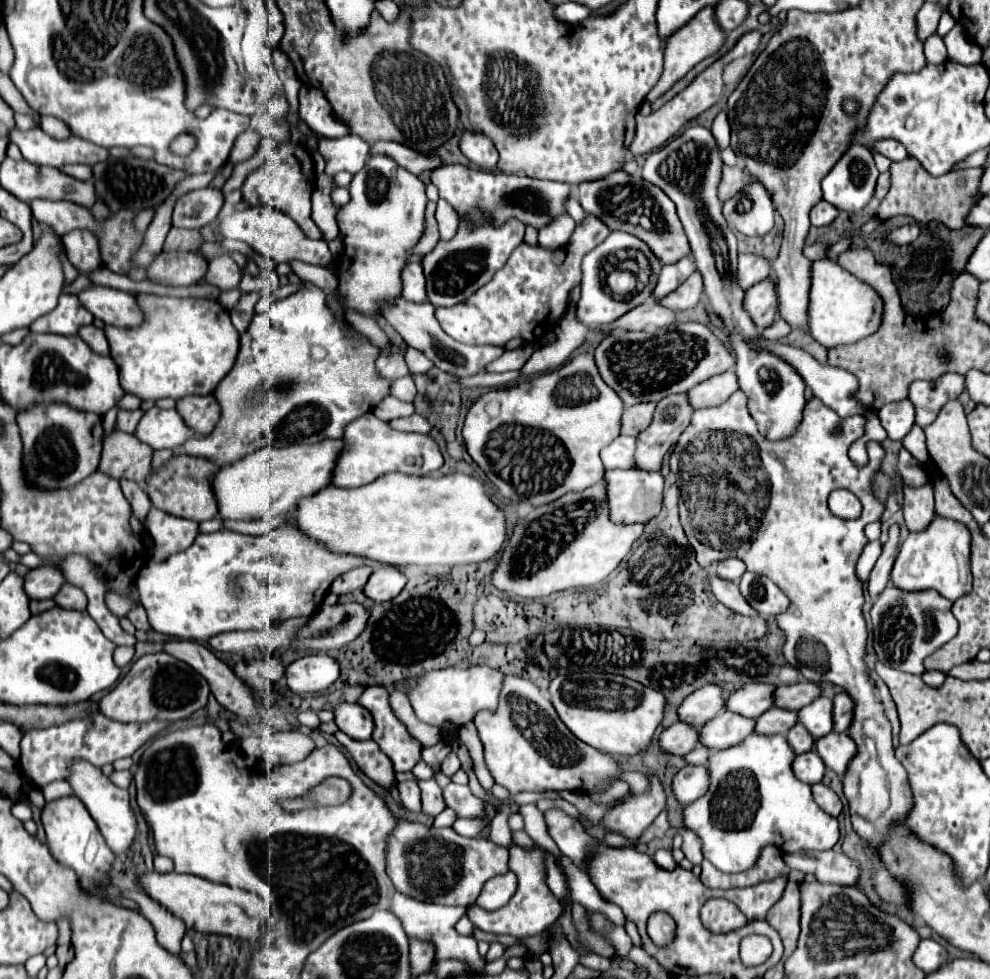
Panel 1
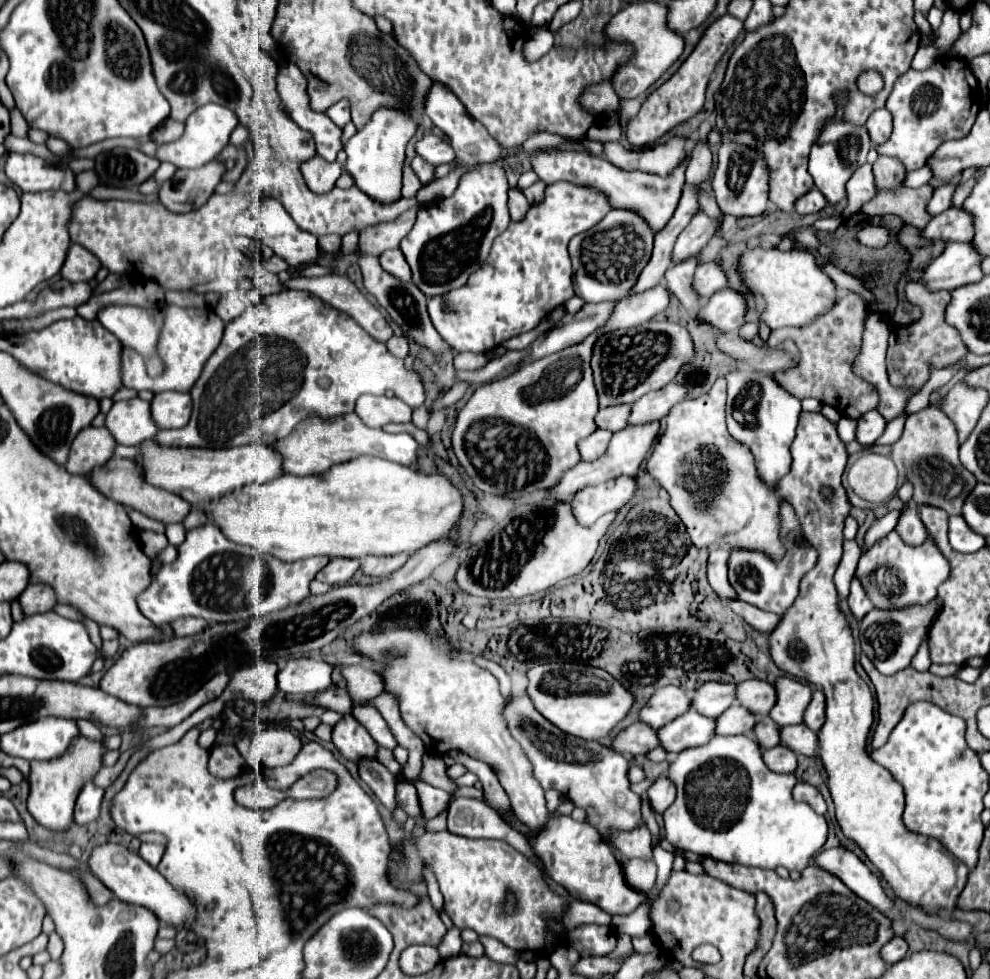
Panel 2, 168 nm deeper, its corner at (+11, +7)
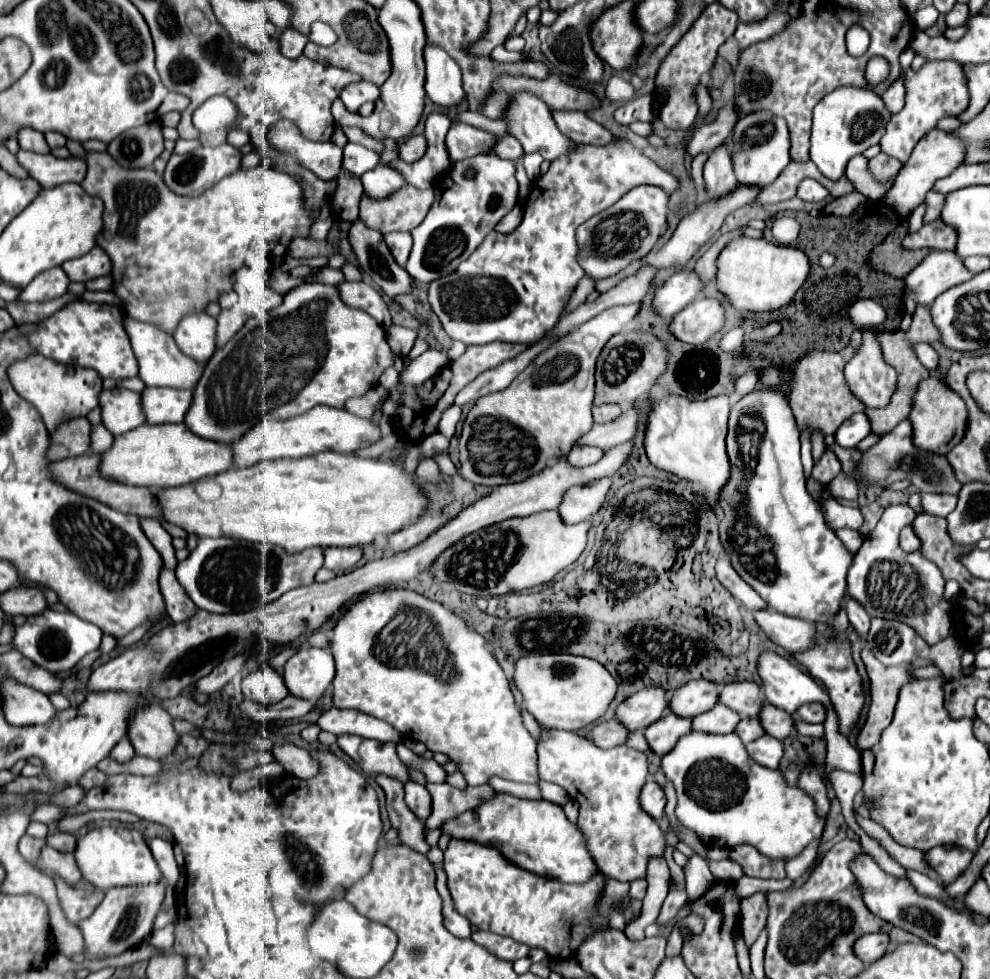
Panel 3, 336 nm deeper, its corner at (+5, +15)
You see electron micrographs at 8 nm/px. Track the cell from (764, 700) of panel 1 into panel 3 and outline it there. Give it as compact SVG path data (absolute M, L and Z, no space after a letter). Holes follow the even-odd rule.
M692 680L678 688L670 700L672 712L684 718L694 718L712 710L718 702L718 684L710 680Z

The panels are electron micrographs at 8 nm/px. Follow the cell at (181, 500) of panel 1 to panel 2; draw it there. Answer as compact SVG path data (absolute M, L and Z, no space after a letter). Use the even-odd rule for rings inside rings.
M110 458L110 462L94 468L88 476L86 476L94 488L102 494L106 494L110 500L114 500L116 504L122 504L130 510L138 510L138 512L144 512L144 516L148 518L154 518L158 522L164 522L164 524L172 524L172 522L182 522L184 516L192 510L192 504L182 500L180 496L172 494L172 492L166 492L166 490L160 490L160 488L154 488L150 484L144 484L142 476L140 476L140 468L134 460L124 460L124 458Z

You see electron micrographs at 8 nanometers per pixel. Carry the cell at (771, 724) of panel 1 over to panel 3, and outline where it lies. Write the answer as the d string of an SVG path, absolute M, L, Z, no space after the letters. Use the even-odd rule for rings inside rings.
M718 702L710 712L704 712L692 720L692 730L710 732L710 734L730 734L736 730L738 722L740 716L736 716L736 712L724 708L724 704Z

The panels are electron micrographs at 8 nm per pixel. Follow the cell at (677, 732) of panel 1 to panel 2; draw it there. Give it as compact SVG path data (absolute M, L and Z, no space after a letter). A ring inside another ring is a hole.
M634 722L628 728L620 730L610 744L614 752L634 754L634 756L646 754L650 752L650 748L656 748L656 746L658 746L656 732L648 724L642 724L642 722Z

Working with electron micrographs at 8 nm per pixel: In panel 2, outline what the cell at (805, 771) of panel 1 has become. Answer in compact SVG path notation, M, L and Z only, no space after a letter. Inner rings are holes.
M774 746L768 750L762 750L762 760L764 764L772 770L772 772L794 772L796 770L796 754L790 752L790 748L782 748L782 746Z

